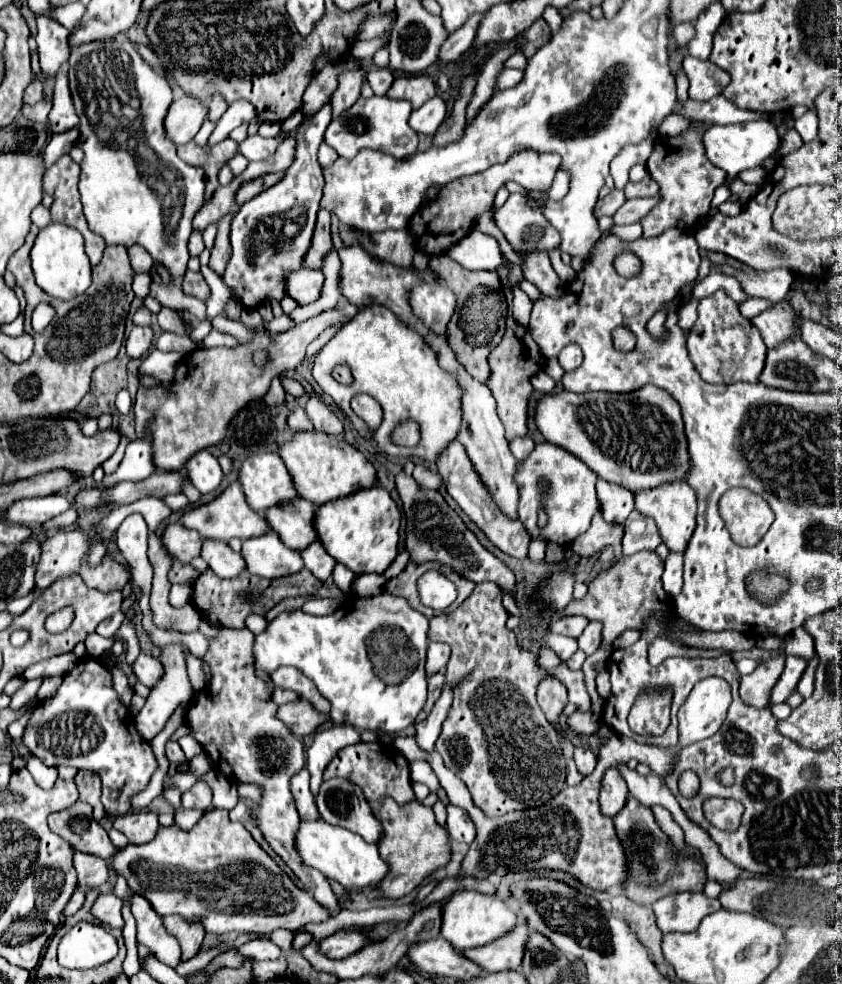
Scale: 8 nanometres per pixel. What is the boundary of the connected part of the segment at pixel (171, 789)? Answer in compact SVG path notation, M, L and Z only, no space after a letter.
M168 785L168 787L164 789L164 799L166 799L174 809L180 807L180 795L182 795L182 791L180 791L176 785Z

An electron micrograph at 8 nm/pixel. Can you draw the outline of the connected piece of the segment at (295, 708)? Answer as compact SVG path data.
M298 699L292 703L286 703L278 709L278 715L284 719L288 729L296 733L296 737L306 737L312 735L320 725L330 721L330 715L320 713L310 701Z

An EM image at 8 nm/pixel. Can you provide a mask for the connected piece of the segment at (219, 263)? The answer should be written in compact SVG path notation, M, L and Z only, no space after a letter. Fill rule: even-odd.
M224 217L224 221L220 221L218 235L216 235L216 241L214 241L214 247L212 247L212 255L210 255L210 263L208 263L208 267L218 275L224 273L224 269L226 269L226 265L230 261L230 253L232 253L230 239L228 239L230 221L232 221L232 217Z

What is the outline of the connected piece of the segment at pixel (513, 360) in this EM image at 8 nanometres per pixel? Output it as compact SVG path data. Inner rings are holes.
M508 317L506 321L506 331L502 341L492 349L488 363L490 363L490 381L488 387L496 399L498 405L498 417L506 429L506 439L512 441L514 437L524 437L526 435L526 405L528 405L528 397L532 393L532 385L530 385L530 377L540 371L544 359L540 355L538 345L532 341L528 329L520 329L518 333L516 321L512 317Z

